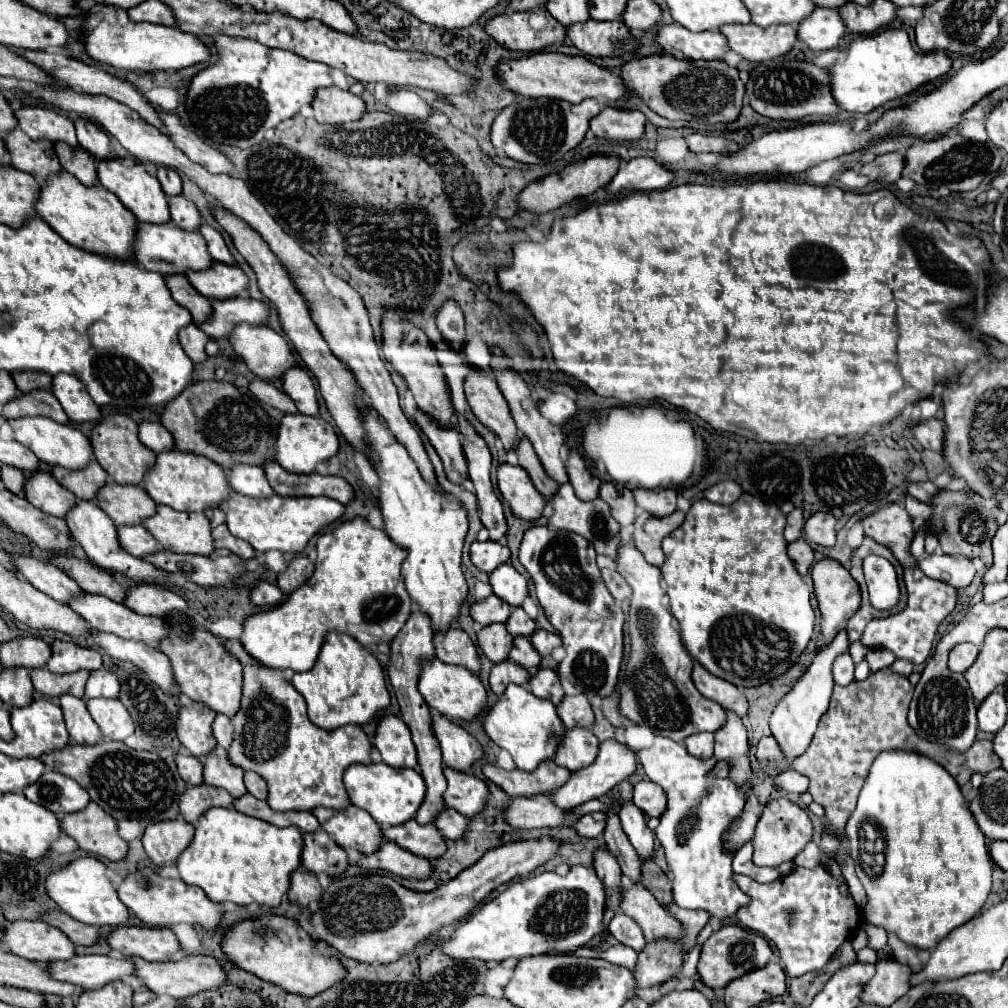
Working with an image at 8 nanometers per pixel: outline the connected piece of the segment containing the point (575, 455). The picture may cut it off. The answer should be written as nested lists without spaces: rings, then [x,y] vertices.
[[[571,448],[567,458],[567,472],[569,472],[569,482],[581,500],[595,500],[599,496],[601,482],[591,476],[579,448]]]

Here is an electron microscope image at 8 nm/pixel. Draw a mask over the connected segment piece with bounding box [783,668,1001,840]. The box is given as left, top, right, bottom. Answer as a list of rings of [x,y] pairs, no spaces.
[[[891,668],[873,672],[861,682],[853,680],[847,686],[835,684],[829,710],[821,716],[807,752],[799,756],[799,760],[783,760],[791,764],[793,770],[805,774],[811,780],[809,794],[817,804],[825,808],[825,828],[835,832],[839,840],[843,838],[847,816],[851,816],[851,812],[855,810],[859,790],[871,768],[871,760],[875,760],[881,750],[917,750],[943,764],[959,786],[969,782],[973,774],[987,774],[995,768],[1001,768],[1001,760],[993,752],[991,740],[977,740],[967,752],[955,752],[951,748],[933,746],[931,742],[919,738],[915,730],[907,724],[911,696],[911,682],[905,676],[895,674]]]

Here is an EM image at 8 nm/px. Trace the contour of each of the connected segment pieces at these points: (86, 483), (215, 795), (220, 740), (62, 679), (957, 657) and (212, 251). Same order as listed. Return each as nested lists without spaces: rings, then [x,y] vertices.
[[[91,460],[83,470],[67,470],[67,468],[53,466],[51,474],[63,488],[67,488],[69,492],[73,492],[77,498],[83,500],[93,500],[95,492],[107,480],[107,472],[99,466],[97,460]]]
[[[199,784],[199,786],[185,788],[185,792],[179,796],[179,810],[187,822],[195,824],[201,812],[205,812],[207,808],[215,808],[215,806],[227,808],[231,806],[231,802],[233,802],[233,796],[229,796],[227,790]]]
[[[217,714],[211,728],[213,728],[213,736],[215,736],[217,744],[221,744],[223,748],[227,748],[227,744],[231,744],[231,736],[233,736],[231,720],[225,714]]]
[[[33,668],[29,670],[29,676],[33,686],[45,696],[73,694],[77,698],[83,698],[83,688],[85,688],[89,672],[77,670],[71,674],[55,674],[55,672],[49,672],[47,668]]]
[[[957,644],[949,654],[949,668],[953,672],[965,672],[977,658],[979,648],[975,644]]]
[[[203,222],[203,224],[199,226],[199,234],[205,238],[205,242],[207,242],[207,252],[209,252],[209,256],[211,256],[213,260],[225,262],[225,264],[233,264],[233,256],[229,254],[227,246],[225,246],[225,242],[223,242],[223,236],[221,236],[215,228],[211,228],[209,224]]]

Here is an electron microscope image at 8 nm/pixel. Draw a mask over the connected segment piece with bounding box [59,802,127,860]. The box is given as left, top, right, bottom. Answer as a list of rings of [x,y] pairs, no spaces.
[[[89,802],[83,812],[59,816],[61,830],[69,834],[85,852],[107,860],[123,860],[127,842],[117,834],[117,824],[95,802]]]

